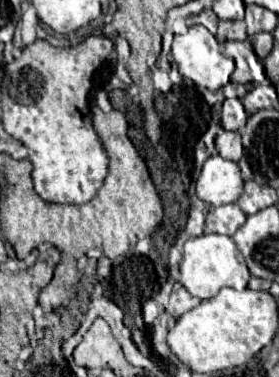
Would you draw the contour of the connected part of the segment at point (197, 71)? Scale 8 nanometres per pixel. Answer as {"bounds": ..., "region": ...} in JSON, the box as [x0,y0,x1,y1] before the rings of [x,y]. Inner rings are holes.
{"bounds":[171,20,244,91],"region":[[[219,20],[216,39],[203,27],[203,25],[193,25],[185,35],[175,35],[173,39],[173,47],[171,47],[171,53],[173,53],[173,59],[175,63],[179,65],[179,73],[187,79],[191,79],[197,87],[205,87],[209,91],[217,91],[221,87],[225,87],[229,83],[229,77],[235,69],[235,63],[233,58],[224,55],[225,43],[229,39],[225,39],[225,31],[227,27],[223,25],[225,21],[244,21],[244,20]],[[221,42],[221,49],[219,49],[219,43]]]}

